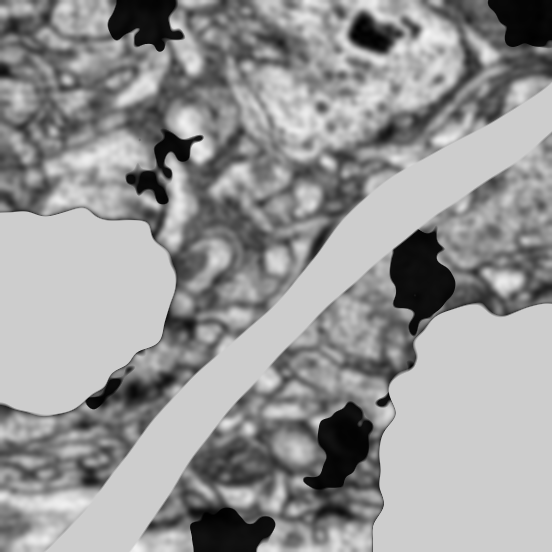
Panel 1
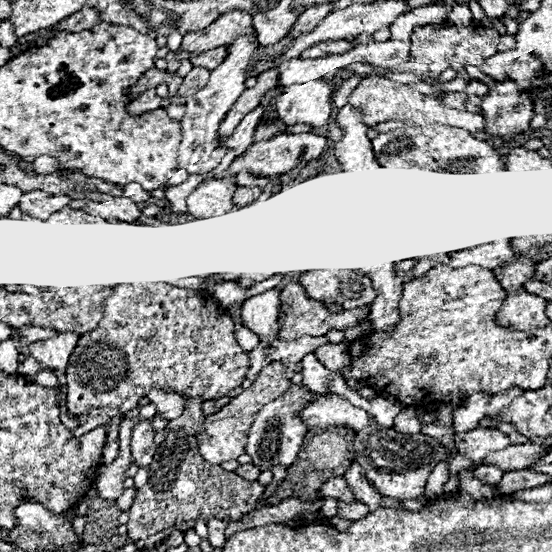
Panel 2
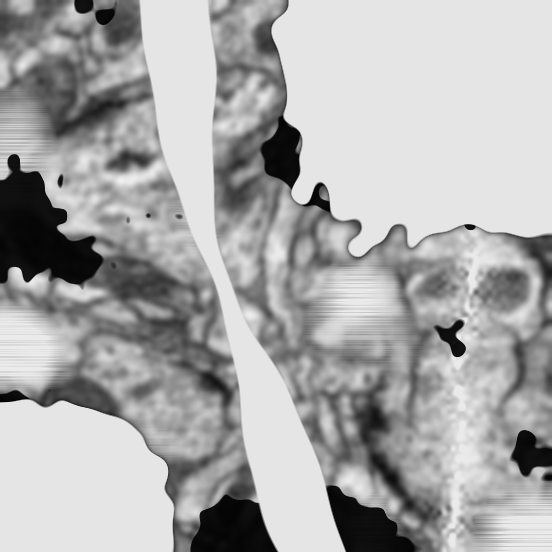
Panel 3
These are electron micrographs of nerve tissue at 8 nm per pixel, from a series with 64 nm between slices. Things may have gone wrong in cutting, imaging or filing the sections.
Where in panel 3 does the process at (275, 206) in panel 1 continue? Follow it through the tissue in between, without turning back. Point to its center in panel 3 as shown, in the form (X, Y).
(271, 331)

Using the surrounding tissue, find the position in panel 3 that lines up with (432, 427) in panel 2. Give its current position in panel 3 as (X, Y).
(435, 533)

